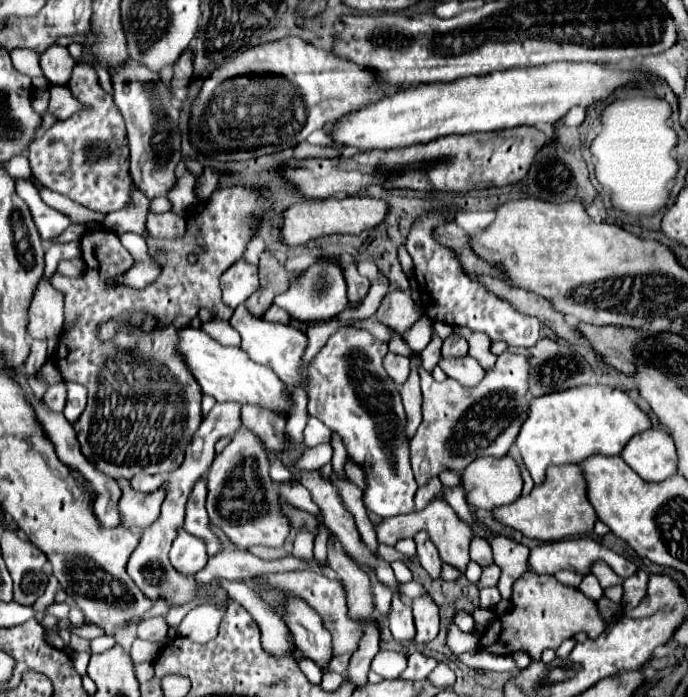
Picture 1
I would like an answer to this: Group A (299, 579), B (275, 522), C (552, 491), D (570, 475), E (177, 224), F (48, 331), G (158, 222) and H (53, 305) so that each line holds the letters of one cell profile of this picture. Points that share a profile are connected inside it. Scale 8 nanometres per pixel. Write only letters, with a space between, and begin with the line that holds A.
A
B
C D
E G
F H

